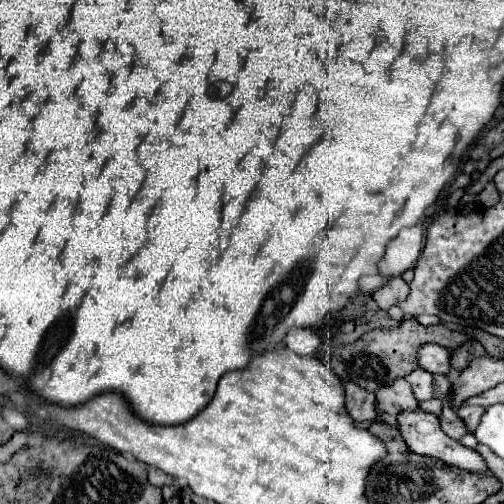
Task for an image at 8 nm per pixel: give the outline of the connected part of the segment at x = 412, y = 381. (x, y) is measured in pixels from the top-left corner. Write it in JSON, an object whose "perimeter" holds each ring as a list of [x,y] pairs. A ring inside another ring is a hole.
{"perimeter":[[[416,368],[410,374],[406,374],[404,378],[412,386],[412,392],[414,392],[416,400],[430,400],[432,398],[432,376],[428,372]]]}

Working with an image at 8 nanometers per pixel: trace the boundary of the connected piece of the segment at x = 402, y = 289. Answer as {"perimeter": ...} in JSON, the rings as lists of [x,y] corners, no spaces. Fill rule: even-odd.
{"perimeter":[[[394,276],[390,278],[380,290],[372,292],[372,298],[376,300],[376,304],[386,310],[390,306],[396,306],[396,302],[406,300],[408,296],[408,284],[402,280],[402,276]]]}

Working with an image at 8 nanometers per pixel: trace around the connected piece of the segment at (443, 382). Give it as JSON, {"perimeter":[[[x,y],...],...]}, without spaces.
{"perimeter":[[[436,374],[436,376],[434,376],[434,396],[450,404],[450,396],[452,396],[452,384],[450,384],[448,376],[442,376],[442,374]]]}

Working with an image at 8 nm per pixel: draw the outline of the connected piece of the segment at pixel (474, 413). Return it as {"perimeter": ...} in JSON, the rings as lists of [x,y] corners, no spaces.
{"perimeter":[[[460,406],[460,408],[454,408],[454,412],[464,422],[466,430],[468,432],[474,432],[476,430],[476,424],[480,422],[480,416],[484,414],[484,408],[480,408],[480,406]]]}

